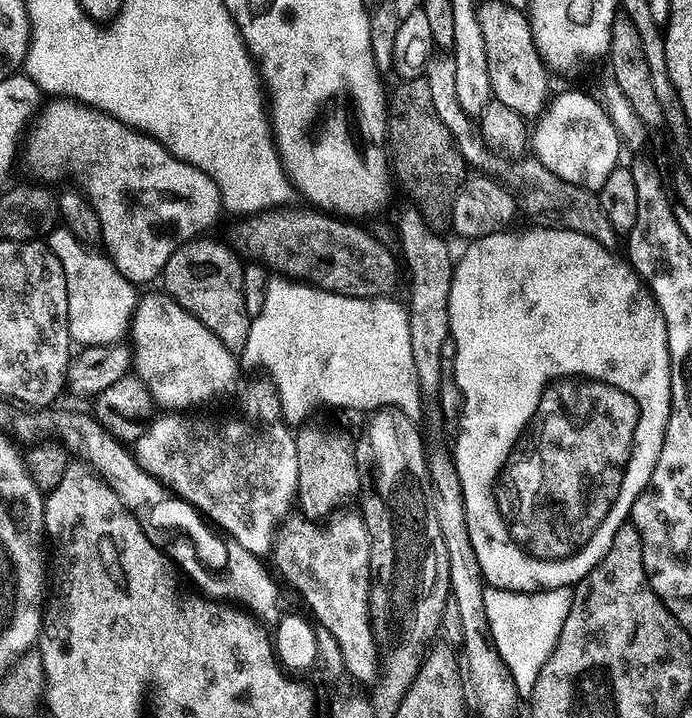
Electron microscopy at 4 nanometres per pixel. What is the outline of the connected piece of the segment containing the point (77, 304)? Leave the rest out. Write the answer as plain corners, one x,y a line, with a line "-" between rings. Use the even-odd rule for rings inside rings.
57,226
46,237
48,249
62,262
62,270
66,274
66,298
68,299
68,337
73,345
118,344
125,339
130,328
130,321
136,313
138,299
137,285
131,284
109,260
103,251
93,250
88,245
74,238
70,230

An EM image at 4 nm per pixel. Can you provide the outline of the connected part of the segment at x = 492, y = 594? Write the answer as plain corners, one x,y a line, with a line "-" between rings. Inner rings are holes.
501,588
484,589
486,620
489,622
488,636
497,648
502,662
510,670
514,678
514,686
522,698
531,697
534,682
538,682
538,674
542,666
550,658
558,638
562,634
562,626
566,622
566,614
570,614
572,605
572,588
546,588
538,592
511,592

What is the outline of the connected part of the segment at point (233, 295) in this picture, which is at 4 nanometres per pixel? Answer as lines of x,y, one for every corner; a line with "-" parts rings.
197,238
186,242
178,250
174,250
174,254
170,254
162,273
162,281
164,280
162,288
167,295
178,302
178,306
182,306
190,314
194,314
198,318
198,322
202,322
202,326
206,326
206,330
210,330
210,334
214,334
214,338
218,338
218,342
222,342
222,346
226,346
226,350
239,354
244,351
246,338
250,334
252,325
243,298
245,265
242,263
241,257
237,256
227,243
219,244
216,240
204,239
208,238

